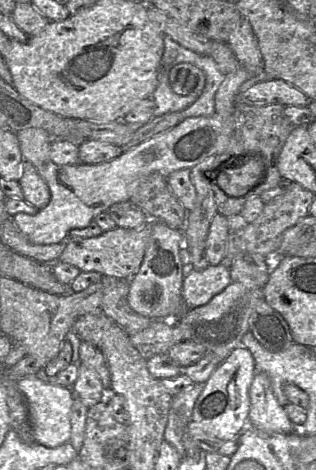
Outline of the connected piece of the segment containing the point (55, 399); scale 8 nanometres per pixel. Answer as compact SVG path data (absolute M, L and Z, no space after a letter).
M35 376L18 379L16 386L26 401L35 442L47 448L56 448L70 442L70 413L73 403L71 388L53 385Z

